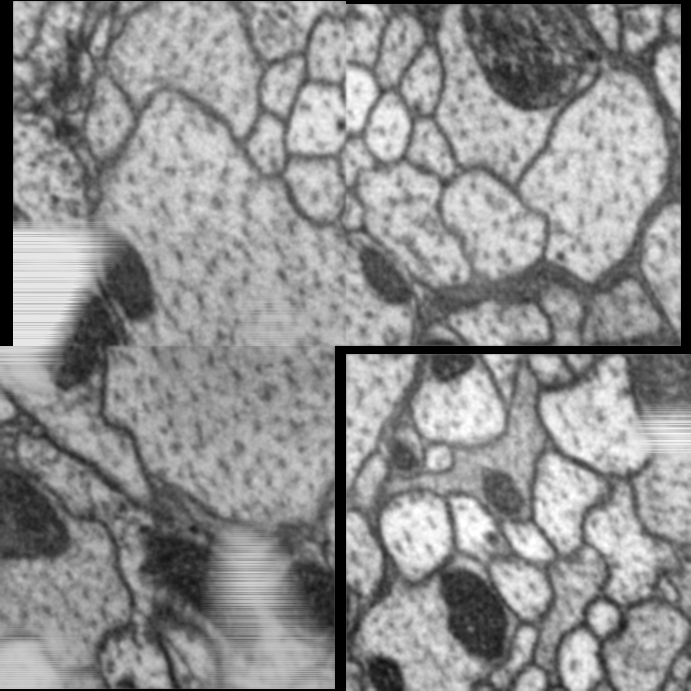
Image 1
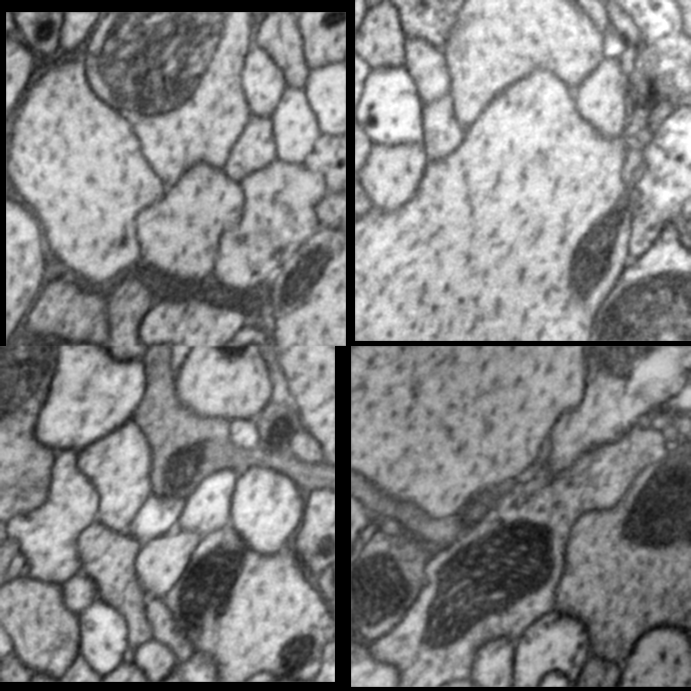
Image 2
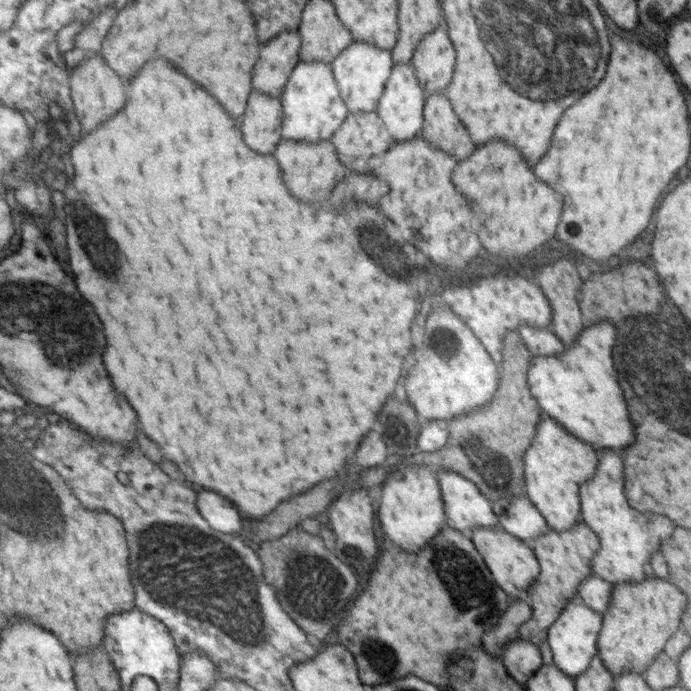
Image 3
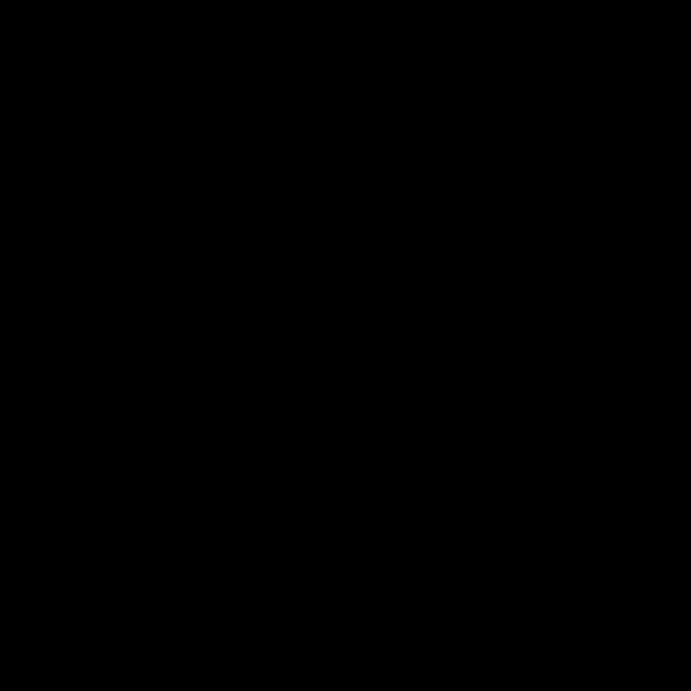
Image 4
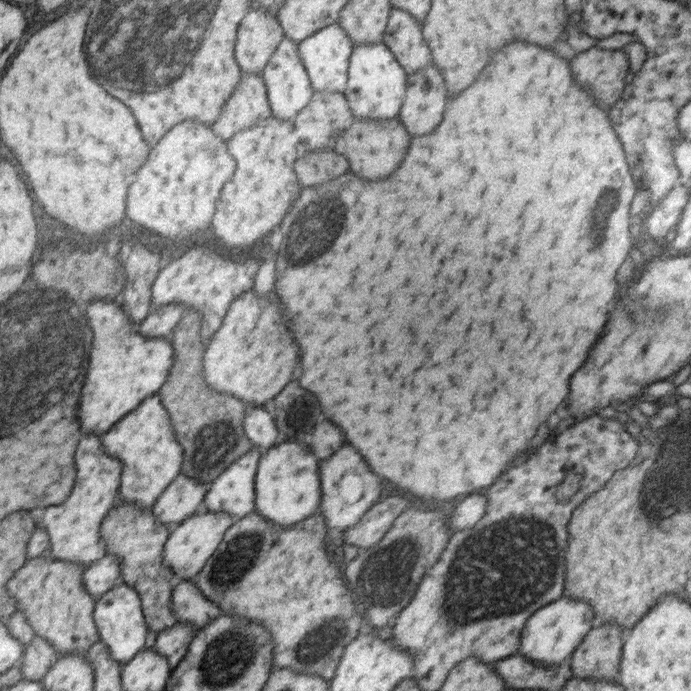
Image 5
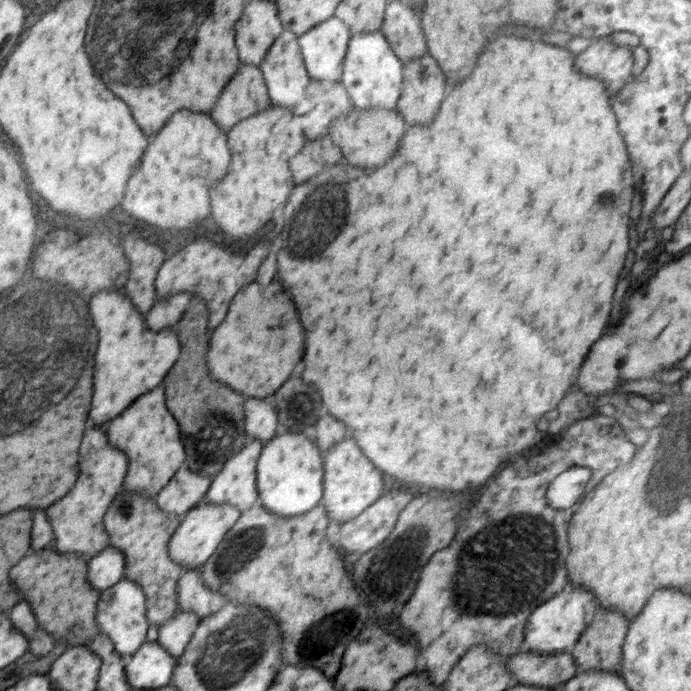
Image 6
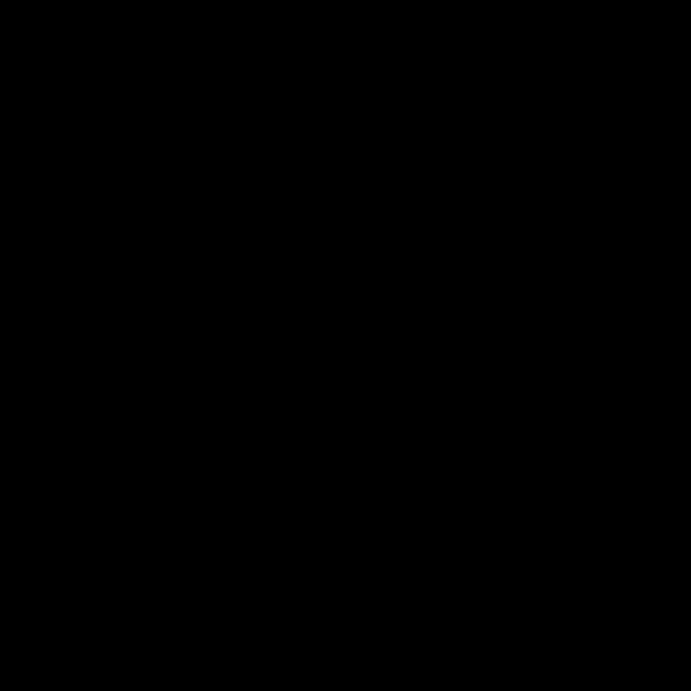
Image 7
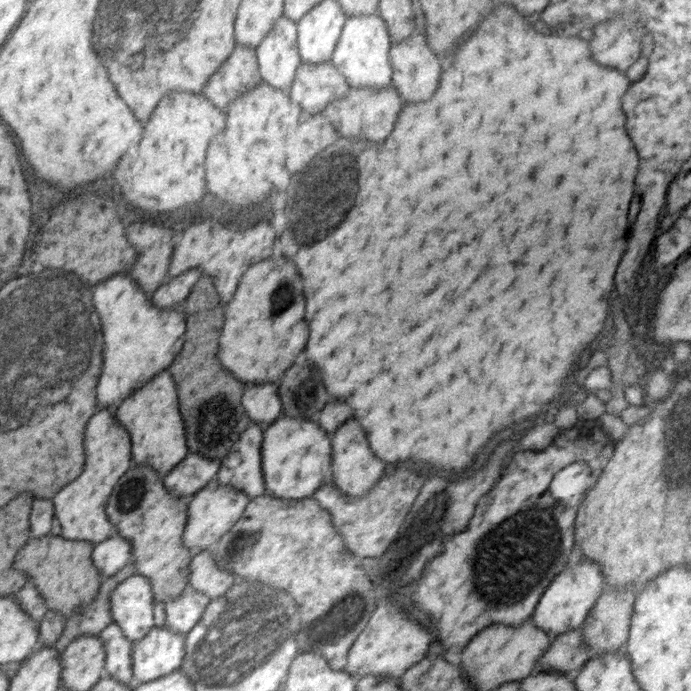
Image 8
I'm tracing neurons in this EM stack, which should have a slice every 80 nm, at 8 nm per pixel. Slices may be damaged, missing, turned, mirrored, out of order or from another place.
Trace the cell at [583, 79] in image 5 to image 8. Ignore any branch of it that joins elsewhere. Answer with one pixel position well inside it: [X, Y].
[616, 44]

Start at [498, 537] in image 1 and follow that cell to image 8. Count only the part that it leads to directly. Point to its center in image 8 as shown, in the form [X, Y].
[241, 469]

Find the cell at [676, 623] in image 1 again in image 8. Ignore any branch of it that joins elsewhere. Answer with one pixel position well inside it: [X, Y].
[63, 572]

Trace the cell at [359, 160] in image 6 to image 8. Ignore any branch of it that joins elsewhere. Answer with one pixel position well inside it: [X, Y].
[367, 113]

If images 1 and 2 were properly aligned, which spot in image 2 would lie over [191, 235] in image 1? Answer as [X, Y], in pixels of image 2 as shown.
[520, 229]

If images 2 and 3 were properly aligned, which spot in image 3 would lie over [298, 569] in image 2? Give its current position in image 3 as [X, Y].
[381, 578]

